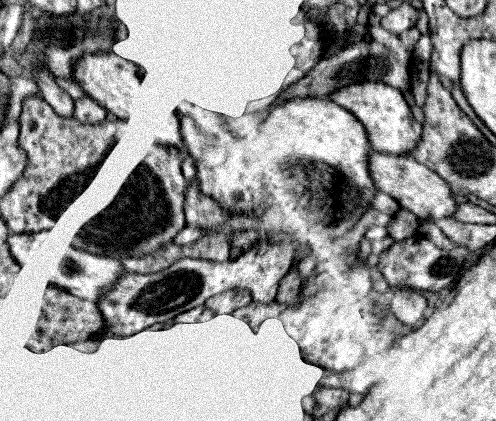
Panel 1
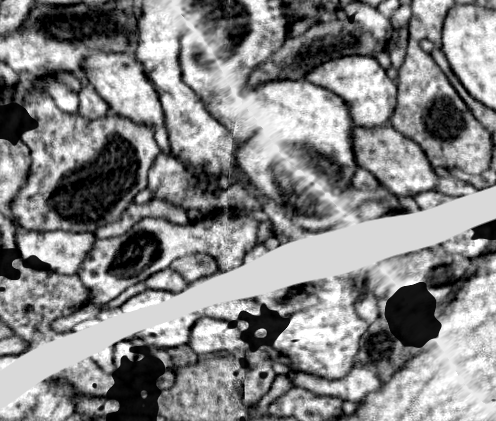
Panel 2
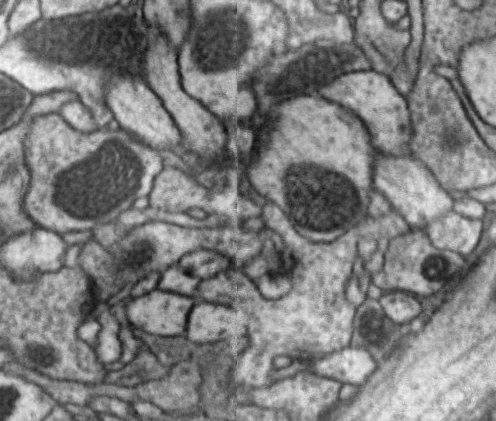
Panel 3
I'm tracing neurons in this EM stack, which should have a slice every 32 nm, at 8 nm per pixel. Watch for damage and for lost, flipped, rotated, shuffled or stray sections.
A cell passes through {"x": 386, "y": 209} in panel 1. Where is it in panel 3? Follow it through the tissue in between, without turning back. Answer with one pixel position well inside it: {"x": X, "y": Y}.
{"x": 379, "y": 208}

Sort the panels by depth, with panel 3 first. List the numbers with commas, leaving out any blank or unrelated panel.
3, 2, 1

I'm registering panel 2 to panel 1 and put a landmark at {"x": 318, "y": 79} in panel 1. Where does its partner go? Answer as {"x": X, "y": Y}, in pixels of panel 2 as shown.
{"x": 287, "y": 59}

